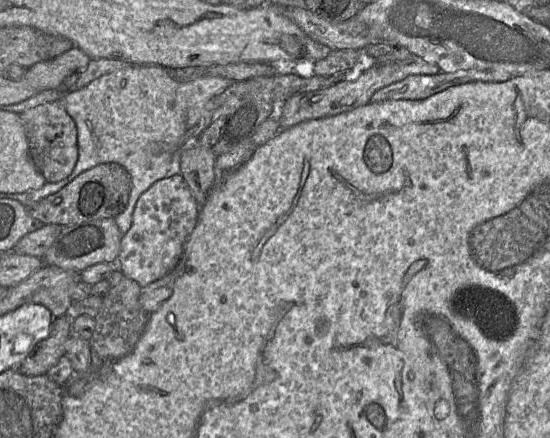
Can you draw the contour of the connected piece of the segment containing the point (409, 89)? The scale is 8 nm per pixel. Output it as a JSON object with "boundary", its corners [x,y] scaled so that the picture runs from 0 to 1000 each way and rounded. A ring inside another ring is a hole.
{"boundary":[[[833,160],[795,169],[749,169],[685,205],[673,235],[704,228],[765,228],[816,199],[864,185],[911,187],[931,178],[925,164],[902,160]]]}

